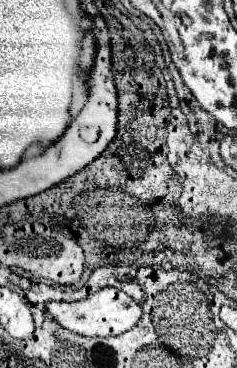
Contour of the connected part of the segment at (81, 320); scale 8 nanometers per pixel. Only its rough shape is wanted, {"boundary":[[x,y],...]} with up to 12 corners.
{"boundary":[[104,287],[46,313],[86,337],[120,335],[142,315],[124,291]]}

